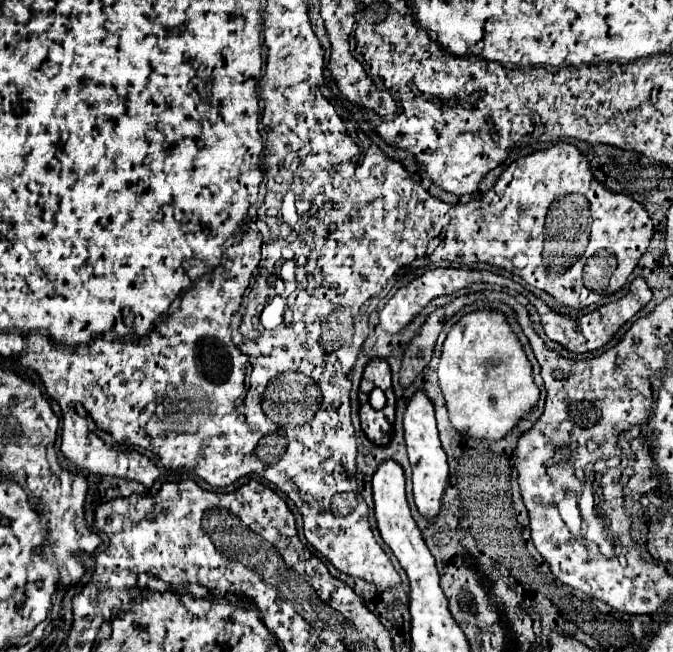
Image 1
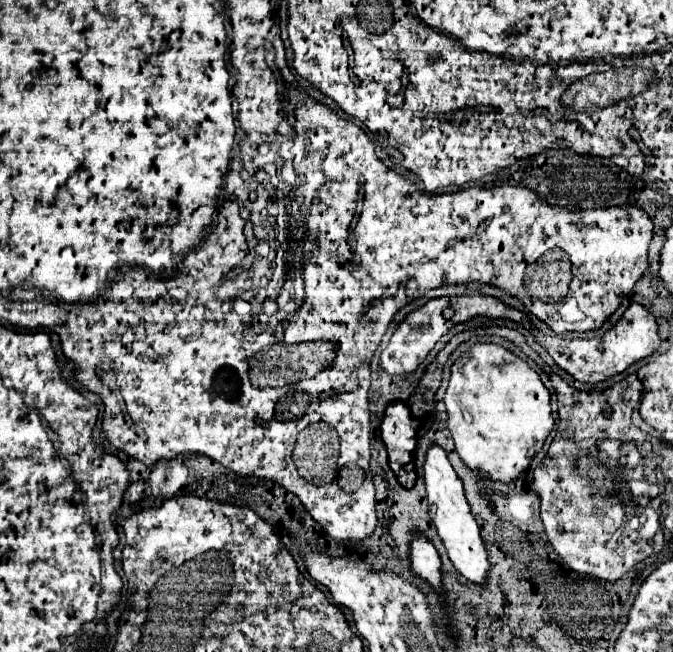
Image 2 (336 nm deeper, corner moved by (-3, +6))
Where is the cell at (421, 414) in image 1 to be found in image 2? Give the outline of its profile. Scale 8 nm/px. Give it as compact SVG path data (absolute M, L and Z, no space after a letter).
M431 444L427 450L425 464L423 464L423 478L425 478L427 500L429 500L429 516L431 516L433 524L437 526L439 538L443 540L443 544L447 548L449 560L453 562L455 570L459 574L463 574L467 580L483 584L485 574L489 570L489 562L487 562L487 550L483 546L481 534L479 534L479 524L475 522L475 518L469 512L469 504L465 500L465 492L463 492L459 476L455 474L445 450L437 444Z

